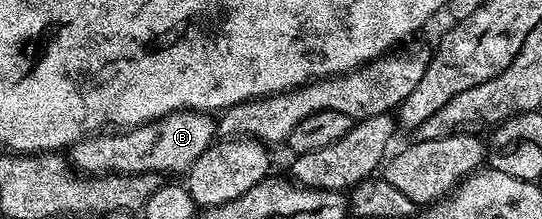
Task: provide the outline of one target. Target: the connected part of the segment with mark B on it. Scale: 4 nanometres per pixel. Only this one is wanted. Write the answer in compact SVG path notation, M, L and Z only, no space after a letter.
M178 109L176 113L169 113L149 121L145 125L137 125L133 129L124 131L101 131L77 142L68 150L67 157L74 170L85 175L132 175L135 173L168 173L188 174L189 169L214 144L217 137L217 122L210 114L197 113L193 109Z

